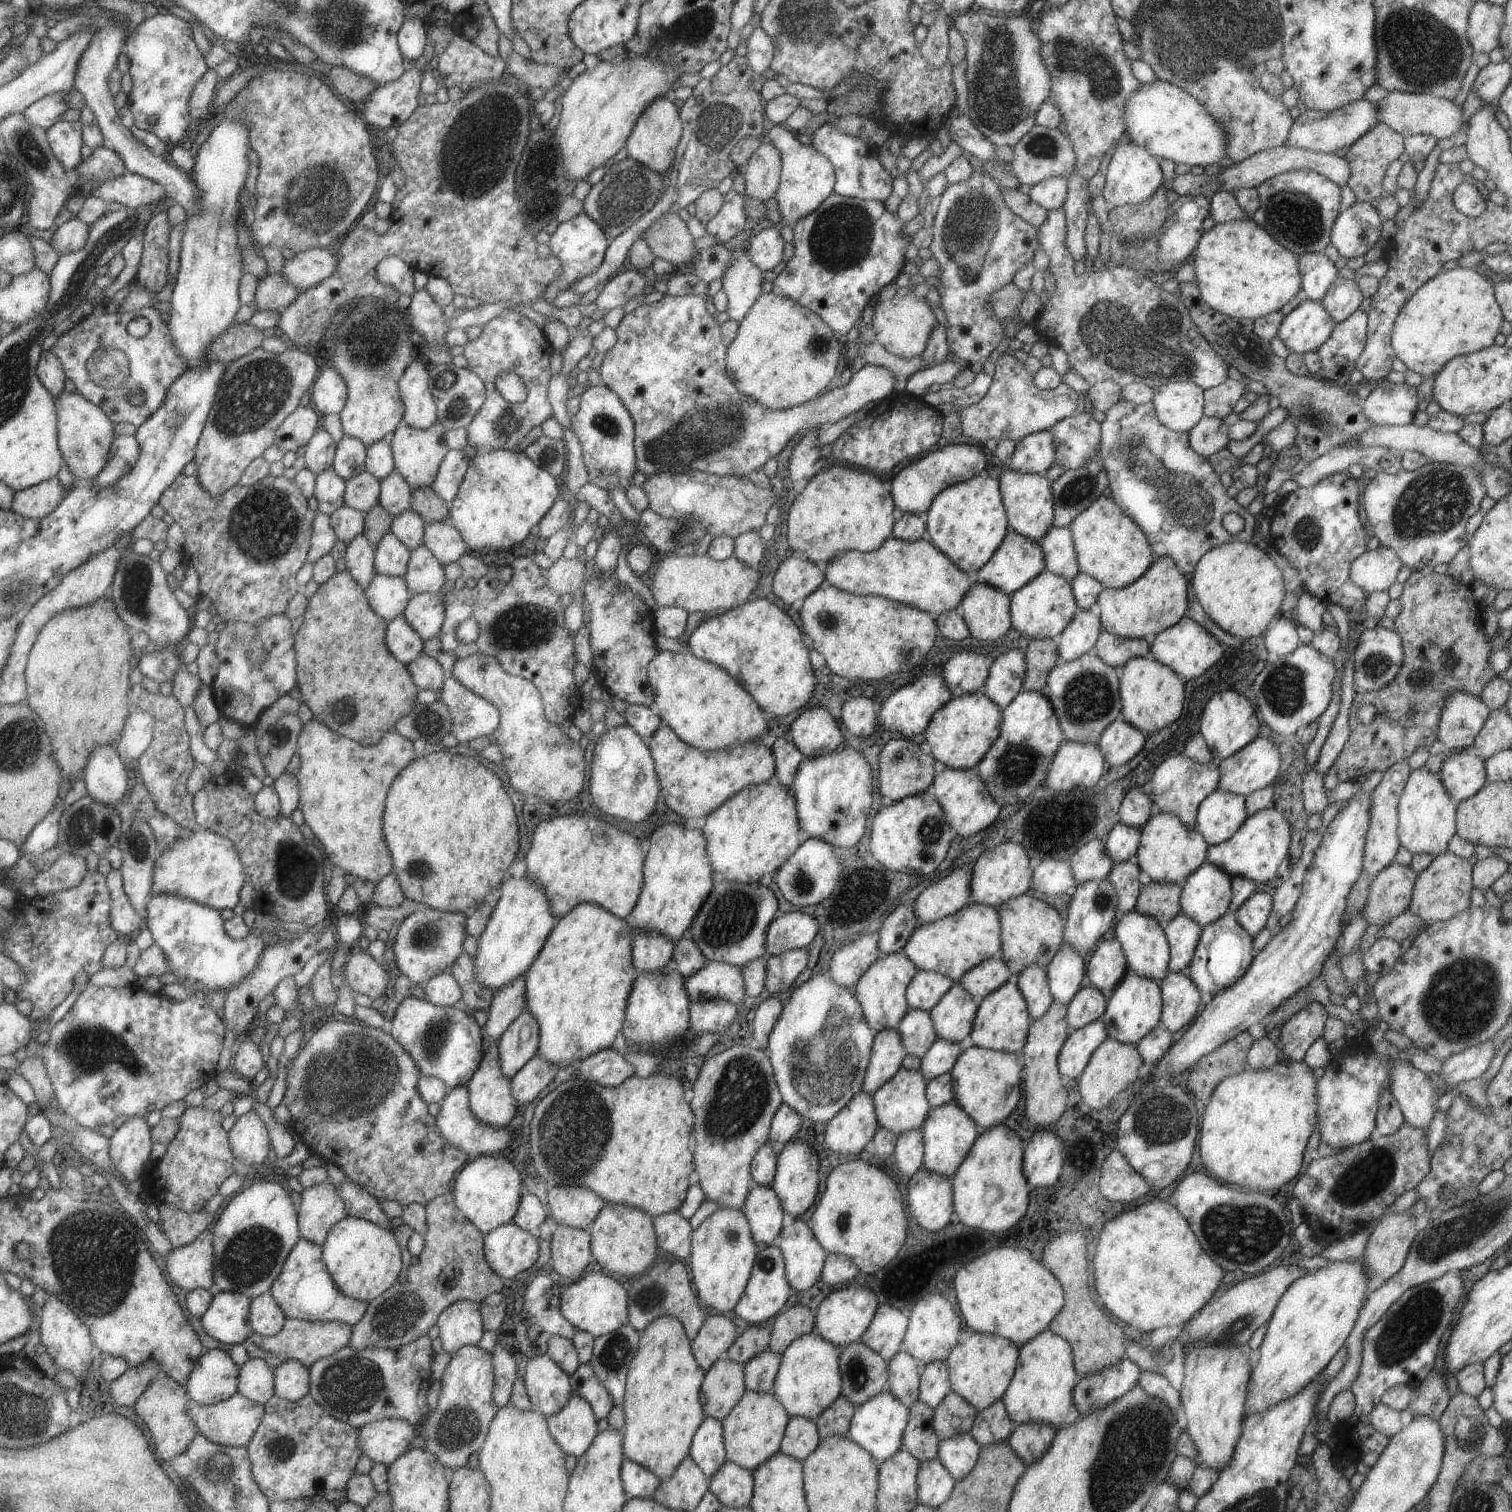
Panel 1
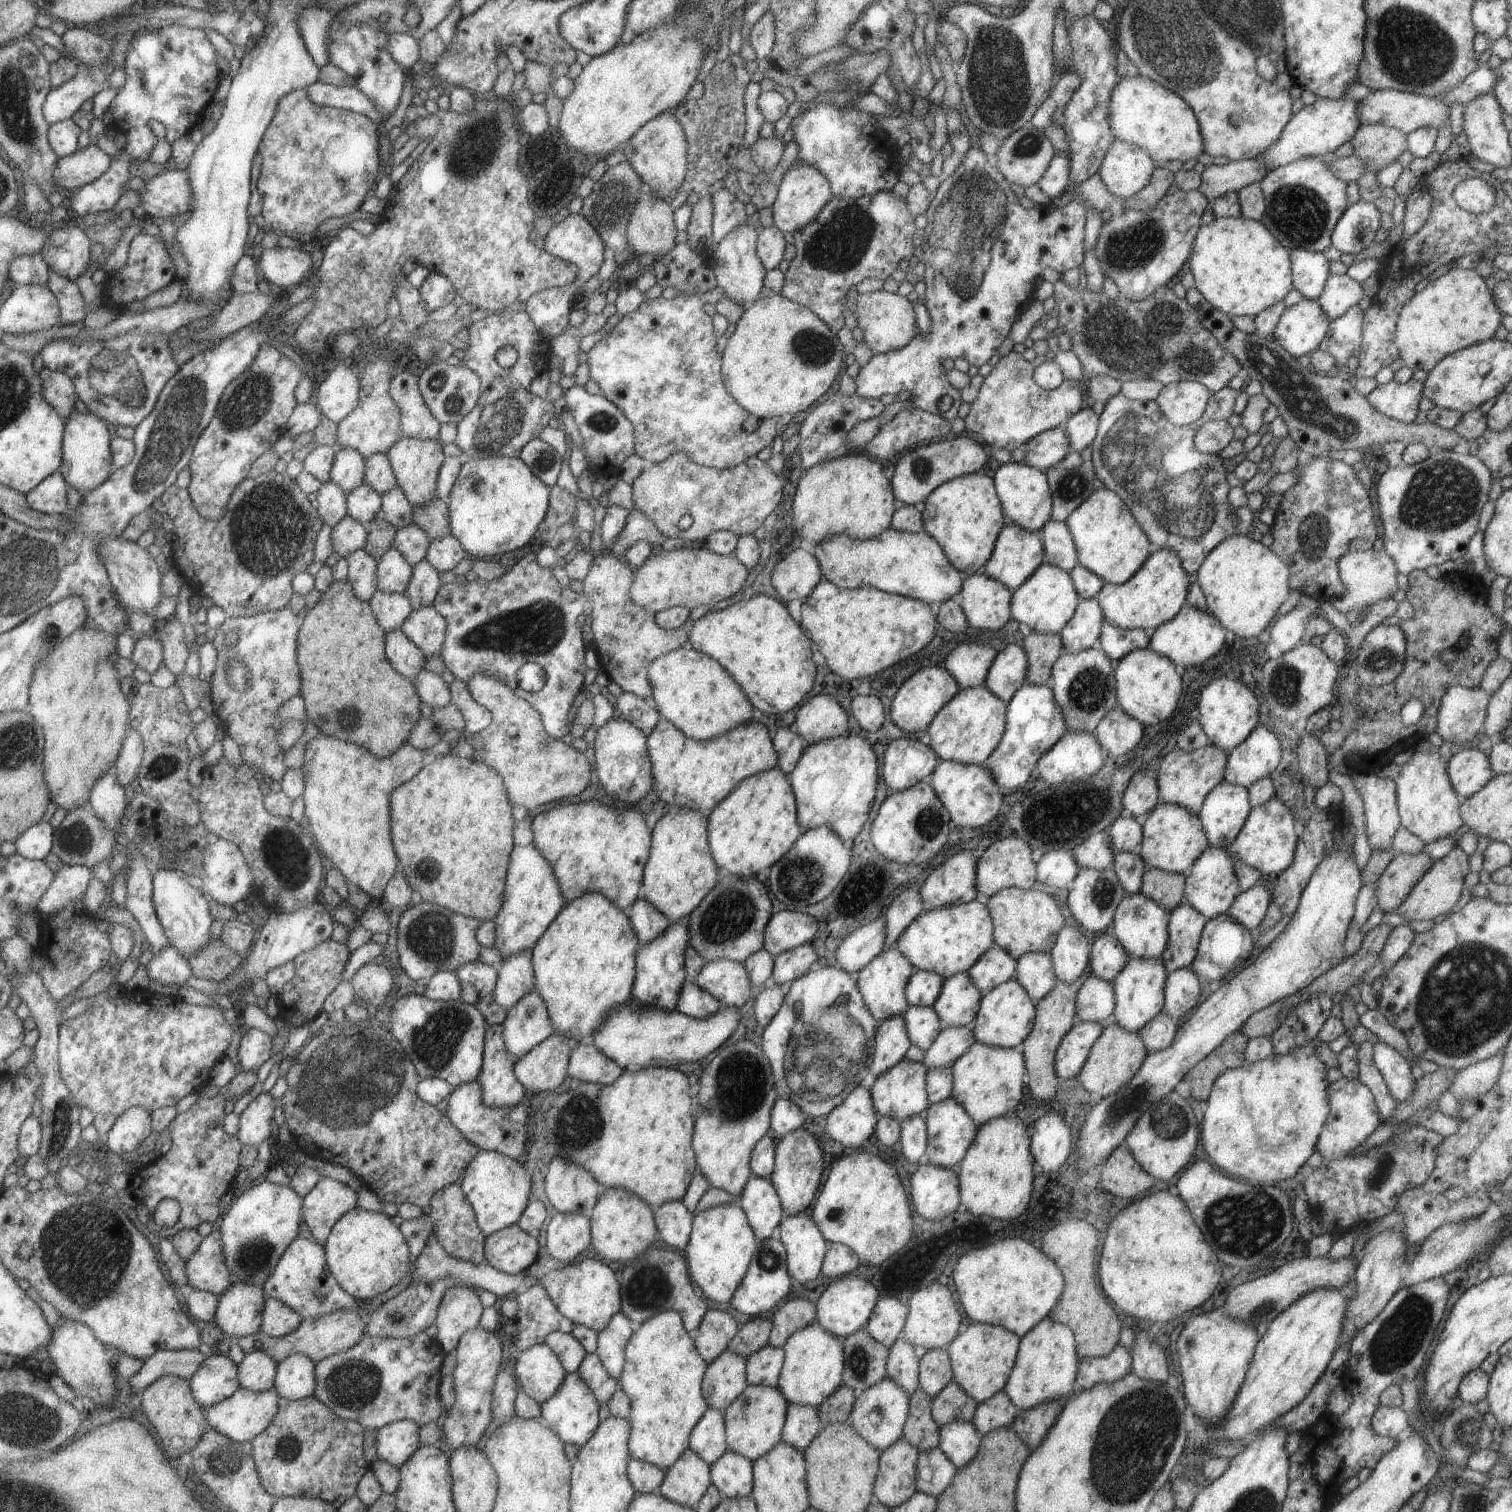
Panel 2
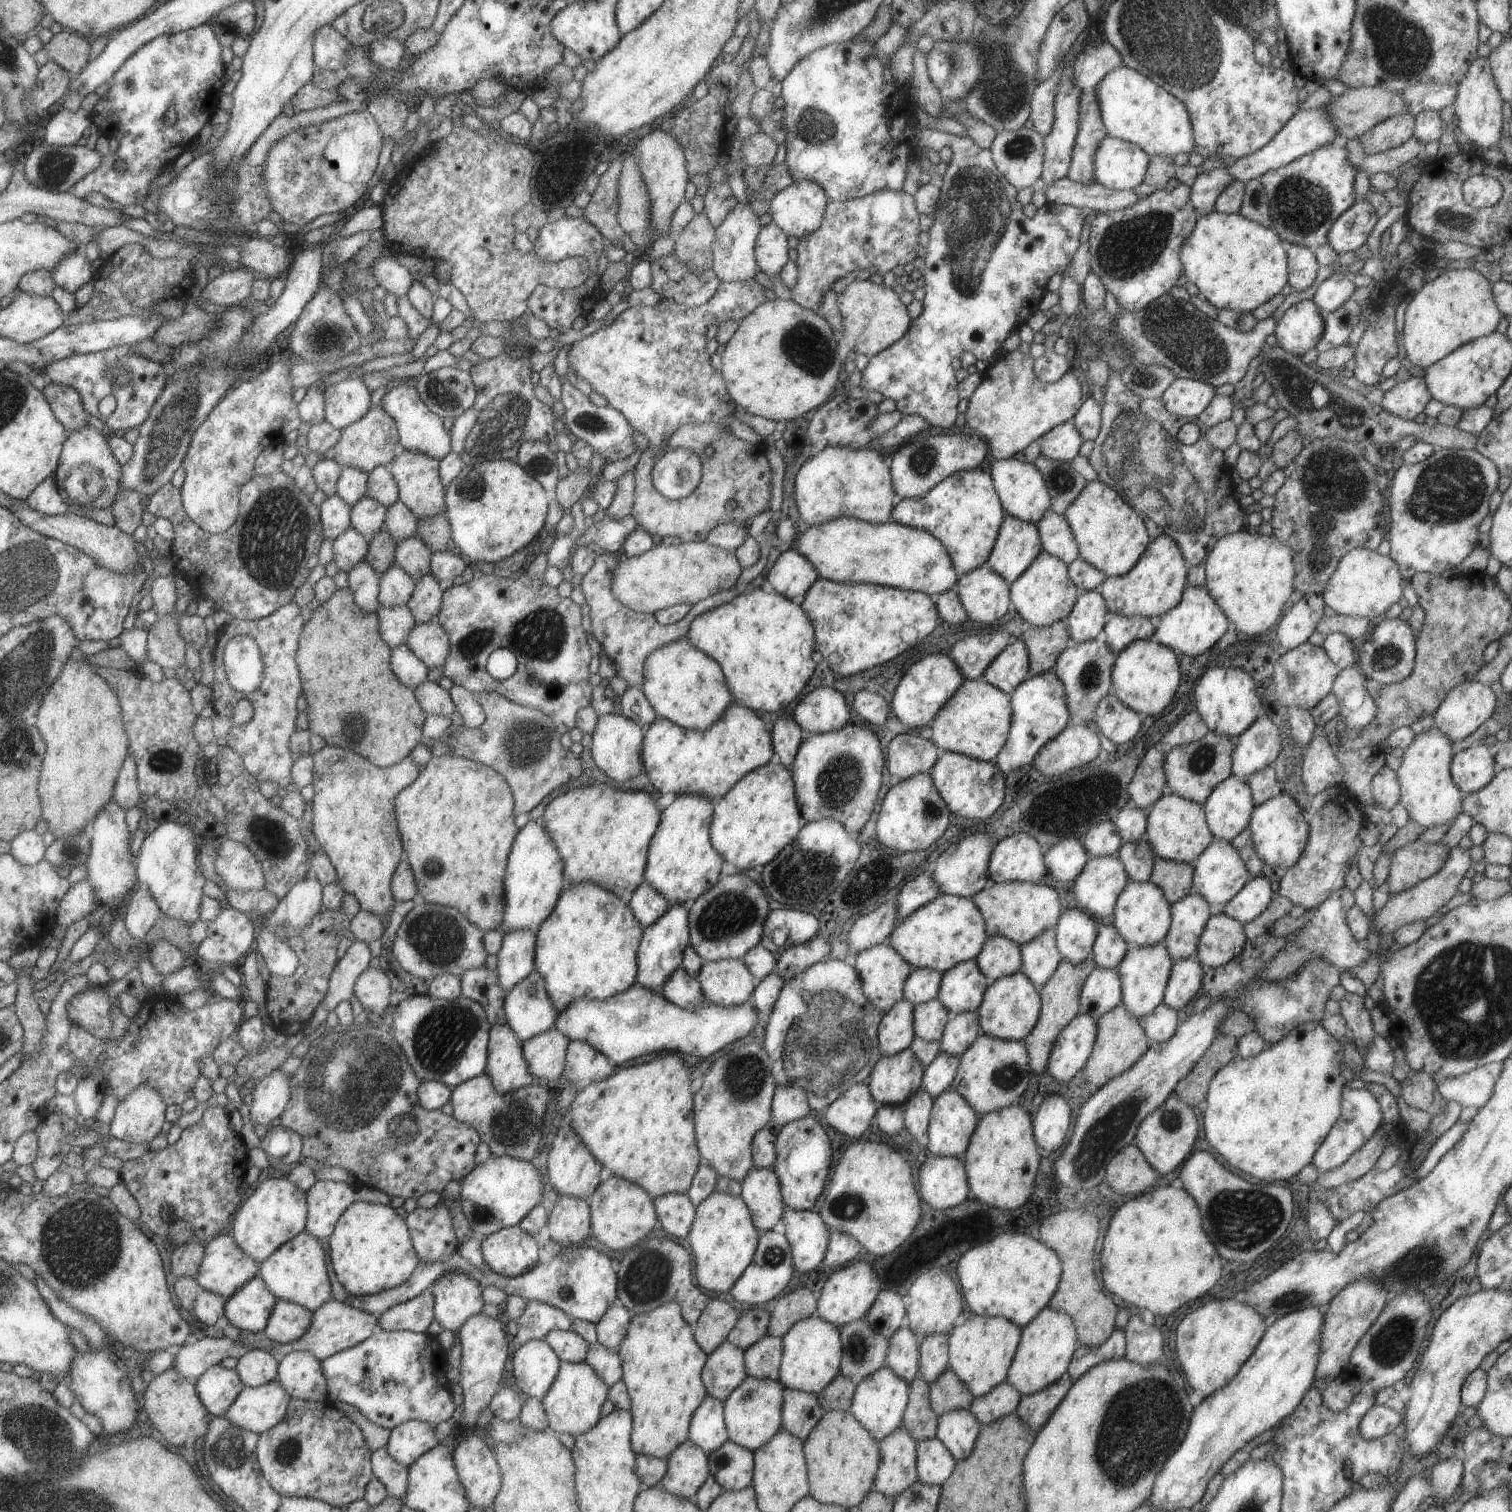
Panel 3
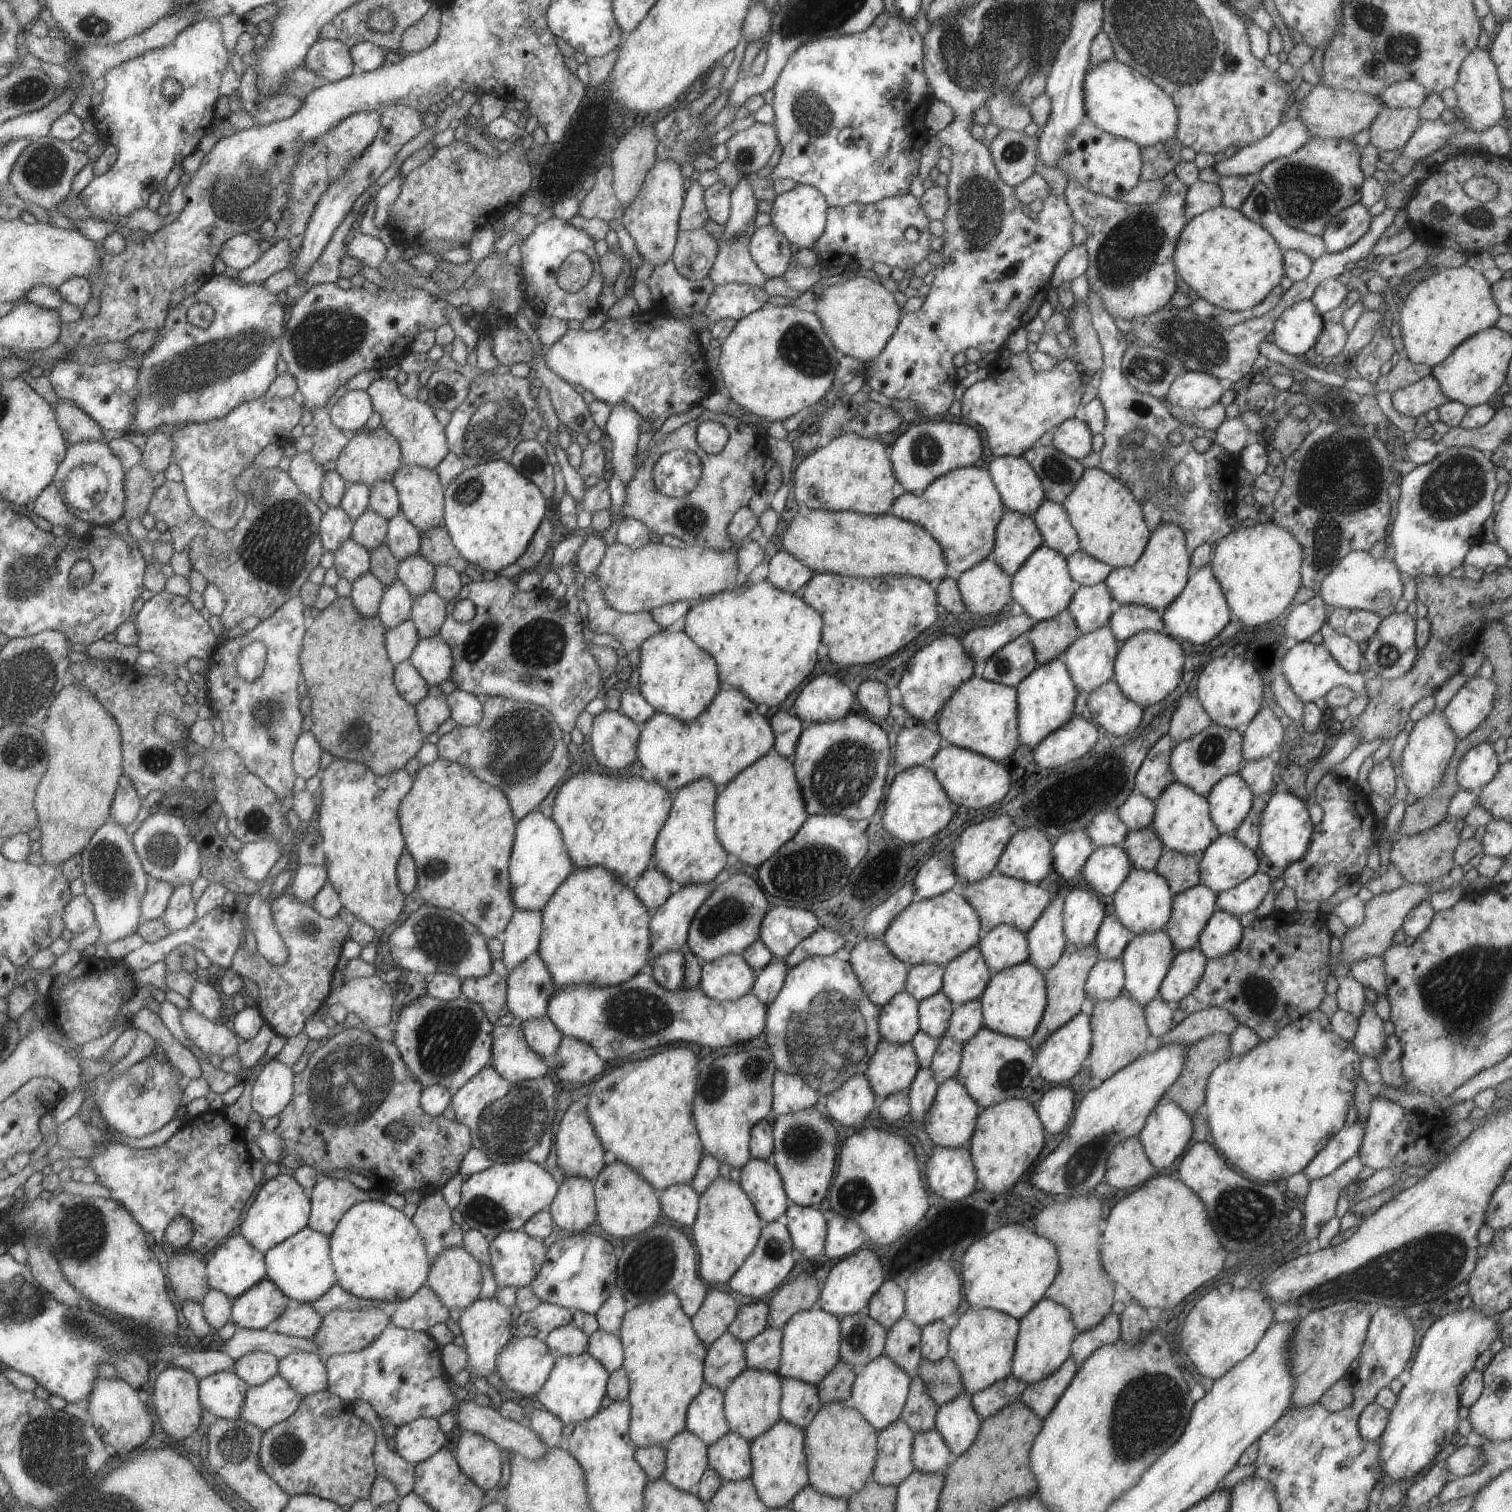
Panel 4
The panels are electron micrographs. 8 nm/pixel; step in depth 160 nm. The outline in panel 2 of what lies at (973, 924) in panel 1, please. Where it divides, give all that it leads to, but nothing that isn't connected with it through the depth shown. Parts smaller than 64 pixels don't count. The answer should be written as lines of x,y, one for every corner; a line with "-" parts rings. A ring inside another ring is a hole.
973,900
918,914
901,931
895,948
917,970
931,971
943,978
966,971
993,942
993,927
985,905

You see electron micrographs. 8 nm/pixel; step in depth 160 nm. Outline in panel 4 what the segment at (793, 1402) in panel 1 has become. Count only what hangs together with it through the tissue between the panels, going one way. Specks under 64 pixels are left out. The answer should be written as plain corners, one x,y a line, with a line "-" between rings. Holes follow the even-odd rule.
820,1306
793,1313
782,1326
780,1359
777,1373
782,1377
794,1378
816,1384
840,1359
840,1318
825,1312

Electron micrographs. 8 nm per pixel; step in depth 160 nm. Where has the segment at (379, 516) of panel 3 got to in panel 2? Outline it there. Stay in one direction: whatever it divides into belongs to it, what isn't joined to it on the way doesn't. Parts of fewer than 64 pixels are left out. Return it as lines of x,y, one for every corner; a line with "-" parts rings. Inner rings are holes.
365,482
346,494
346,514
364,526
380,515
379,510
380,494

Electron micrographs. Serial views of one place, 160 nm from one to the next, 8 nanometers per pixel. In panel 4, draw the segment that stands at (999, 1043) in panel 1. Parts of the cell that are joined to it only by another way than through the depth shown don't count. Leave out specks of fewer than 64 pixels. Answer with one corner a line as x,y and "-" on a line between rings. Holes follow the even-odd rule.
1029,960
990,973
978,1001
981,1003
984,1026
995,1032
1018,1039
1035,1032
1046,1007
1046,986
1042,972

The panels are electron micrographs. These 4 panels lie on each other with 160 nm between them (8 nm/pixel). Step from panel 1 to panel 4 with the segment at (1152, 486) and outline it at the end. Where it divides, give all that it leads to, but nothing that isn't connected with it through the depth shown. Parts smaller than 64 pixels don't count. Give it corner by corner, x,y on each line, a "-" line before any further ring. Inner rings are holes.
1089,292
1087,300
1103,359
1100,380
1096,383
1097,398
1105,415
1104,443
1099,451
1098,467
1129,487
1133,498
1141,502
1150,531
1161,522
1175,523
1183,531
1189,553
1200,544
1216,543
1237,520
1234,507
1243,490
1235,475
1239,463
1215,442
1215,431
1183,425
1168,413
1158,398
1137,392
1125,380
1122,356
1130,339
1117,329
1114,318
1103,308
1097,294
-
1175,429
1181,431
1183,439
1179,445
1172,446
1167,436
-
1196,436
1205,436
1212,441
1206,452
1197,453
1191,446
1191,440

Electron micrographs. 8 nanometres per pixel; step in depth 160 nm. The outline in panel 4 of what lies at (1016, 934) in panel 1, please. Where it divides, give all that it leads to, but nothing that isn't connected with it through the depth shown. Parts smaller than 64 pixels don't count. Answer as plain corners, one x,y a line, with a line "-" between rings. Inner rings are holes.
997,868
976,881
958,880
952,886
952,890
971,905
978,916
983,932
989,932
997,925
1011,925
1026,933
1051,900
1047,891
1037,884
1005,876

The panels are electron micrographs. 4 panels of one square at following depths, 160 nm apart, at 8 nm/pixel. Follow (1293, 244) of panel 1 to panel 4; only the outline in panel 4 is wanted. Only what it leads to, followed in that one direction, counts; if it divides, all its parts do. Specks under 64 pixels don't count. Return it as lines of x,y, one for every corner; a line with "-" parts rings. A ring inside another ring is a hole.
1311,137
1305,145
1300,146
1291,154
1269,161
1257,174
1261,181
1271,192
1279,216
1295,230
1320,236
1326,222
1333,218
1345,207
1355,204
1360,199
1360,188
1363,182
1363,173
1359,167
1358,148
1351,139
1334,139

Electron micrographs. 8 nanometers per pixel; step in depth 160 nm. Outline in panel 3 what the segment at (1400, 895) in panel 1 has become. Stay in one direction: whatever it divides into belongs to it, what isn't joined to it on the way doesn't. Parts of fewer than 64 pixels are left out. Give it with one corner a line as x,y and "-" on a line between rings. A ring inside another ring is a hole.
1421,839
1395,849
1388,868
1387,892
1395,894
1407,890
1439,872
1449,849
1441,841
1426,843

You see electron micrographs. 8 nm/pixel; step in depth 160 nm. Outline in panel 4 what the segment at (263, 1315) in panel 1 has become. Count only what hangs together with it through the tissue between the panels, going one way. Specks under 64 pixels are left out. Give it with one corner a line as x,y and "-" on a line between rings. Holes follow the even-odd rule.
289,1302
273,1322
271,1329
275,1333
290,1337
313,1338
321,1321
322,1316
308,1304

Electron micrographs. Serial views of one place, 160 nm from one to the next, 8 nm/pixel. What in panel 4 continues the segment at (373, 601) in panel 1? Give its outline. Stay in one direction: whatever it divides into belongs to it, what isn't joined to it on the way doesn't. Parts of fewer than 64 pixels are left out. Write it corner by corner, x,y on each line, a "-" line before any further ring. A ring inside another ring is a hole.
410,619
384,631
385,650
393,666
408,660
419,639

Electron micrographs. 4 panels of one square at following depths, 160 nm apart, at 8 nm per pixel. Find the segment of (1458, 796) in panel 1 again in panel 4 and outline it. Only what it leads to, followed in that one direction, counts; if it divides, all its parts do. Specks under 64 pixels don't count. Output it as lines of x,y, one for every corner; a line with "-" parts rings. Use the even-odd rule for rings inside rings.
1487,741
1476,744
1461,757
1456,768
1456,781
1461,789
1478,791
1497,772
1498,756

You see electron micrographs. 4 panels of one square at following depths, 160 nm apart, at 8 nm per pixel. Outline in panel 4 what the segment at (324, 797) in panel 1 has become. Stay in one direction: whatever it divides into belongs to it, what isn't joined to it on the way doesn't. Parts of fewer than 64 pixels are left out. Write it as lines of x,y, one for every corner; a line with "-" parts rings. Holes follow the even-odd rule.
335,758
318,776
321,803
317,822
324,850
326,882
335,889
343,909
378,933
404,916
404,894
399,890
396,877
396,864
405,850
398,808
401,799
411,788
412,777
404,769
377,776
362,764

